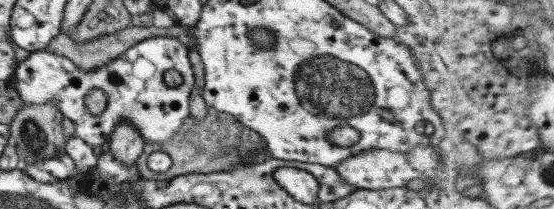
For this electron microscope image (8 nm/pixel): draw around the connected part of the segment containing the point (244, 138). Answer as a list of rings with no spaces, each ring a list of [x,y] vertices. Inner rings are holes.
[[[208,106],[206,109],[207,113],[203,120],[196,121],[190,115],[187,116],[185,122],[181,124],[182,128],[165,142],[147,143],[143,138],[144,147],[135,165],[143,180],[168,181],[187,174],[227,171],[244,165],[259,150],[267,150],[261,135],[245,128],[231,115],[217,112]],[[153,151],[163,151],[170,157],[172,164],[168,170],[155,173],[147,168],[145,159]]]

